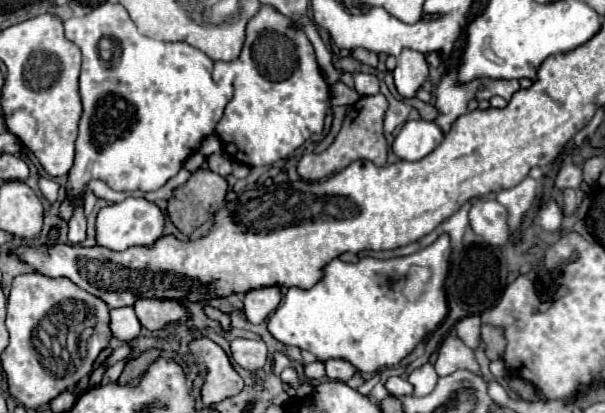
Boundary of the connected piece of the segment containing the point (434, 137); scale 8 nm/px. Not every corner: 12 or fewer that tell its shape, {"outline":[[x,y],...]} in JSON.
{"outline":[[408,121],[394,153],[418,161],[444,139],[434,121]]}

